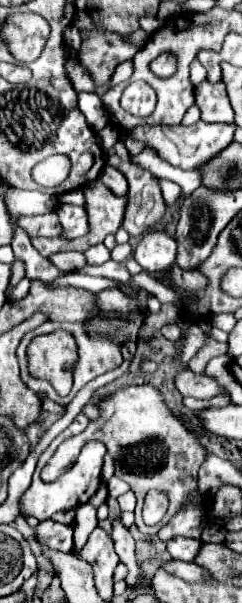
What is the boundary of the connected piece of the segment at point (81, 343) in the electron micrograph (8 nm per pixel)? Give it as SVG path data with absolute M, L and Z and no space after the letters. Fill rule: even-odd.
M51 322L51 324L47 324L45 330L41 328L41 330L31 330L31 332L27 332L27 334L23 336L19 348L17 348L17 360L19 360L19 366L21 366L21 380L23 380L37 396L39 396L39 394L45 394L49 400L59 402L59 404L63 404L63 406L67 406L67 404L75 398L75 394L77 394L87 382L91 382L91 380L97 378L99 374L105 374L105 372L117 368L117 366L123 362L123 358L121 358L121 346L119 346L119 344L113 344L111 340L95 340L95 338L91 338L89 332L85 330L83 322L63 322L63 324ZM51 330L69 330L69 332L75 336L75 340L77 340L78 360L73 368L73 388L71 388L71 392L69 392L67 398L59 398L59 396L55 394L55 390L43 390L43 380L39 380L39 378L27 378L27 358L25 358L25 350L27 350L27 346L29 346L29 340L31 340L31 336L35 336L35 334L51 332Z

